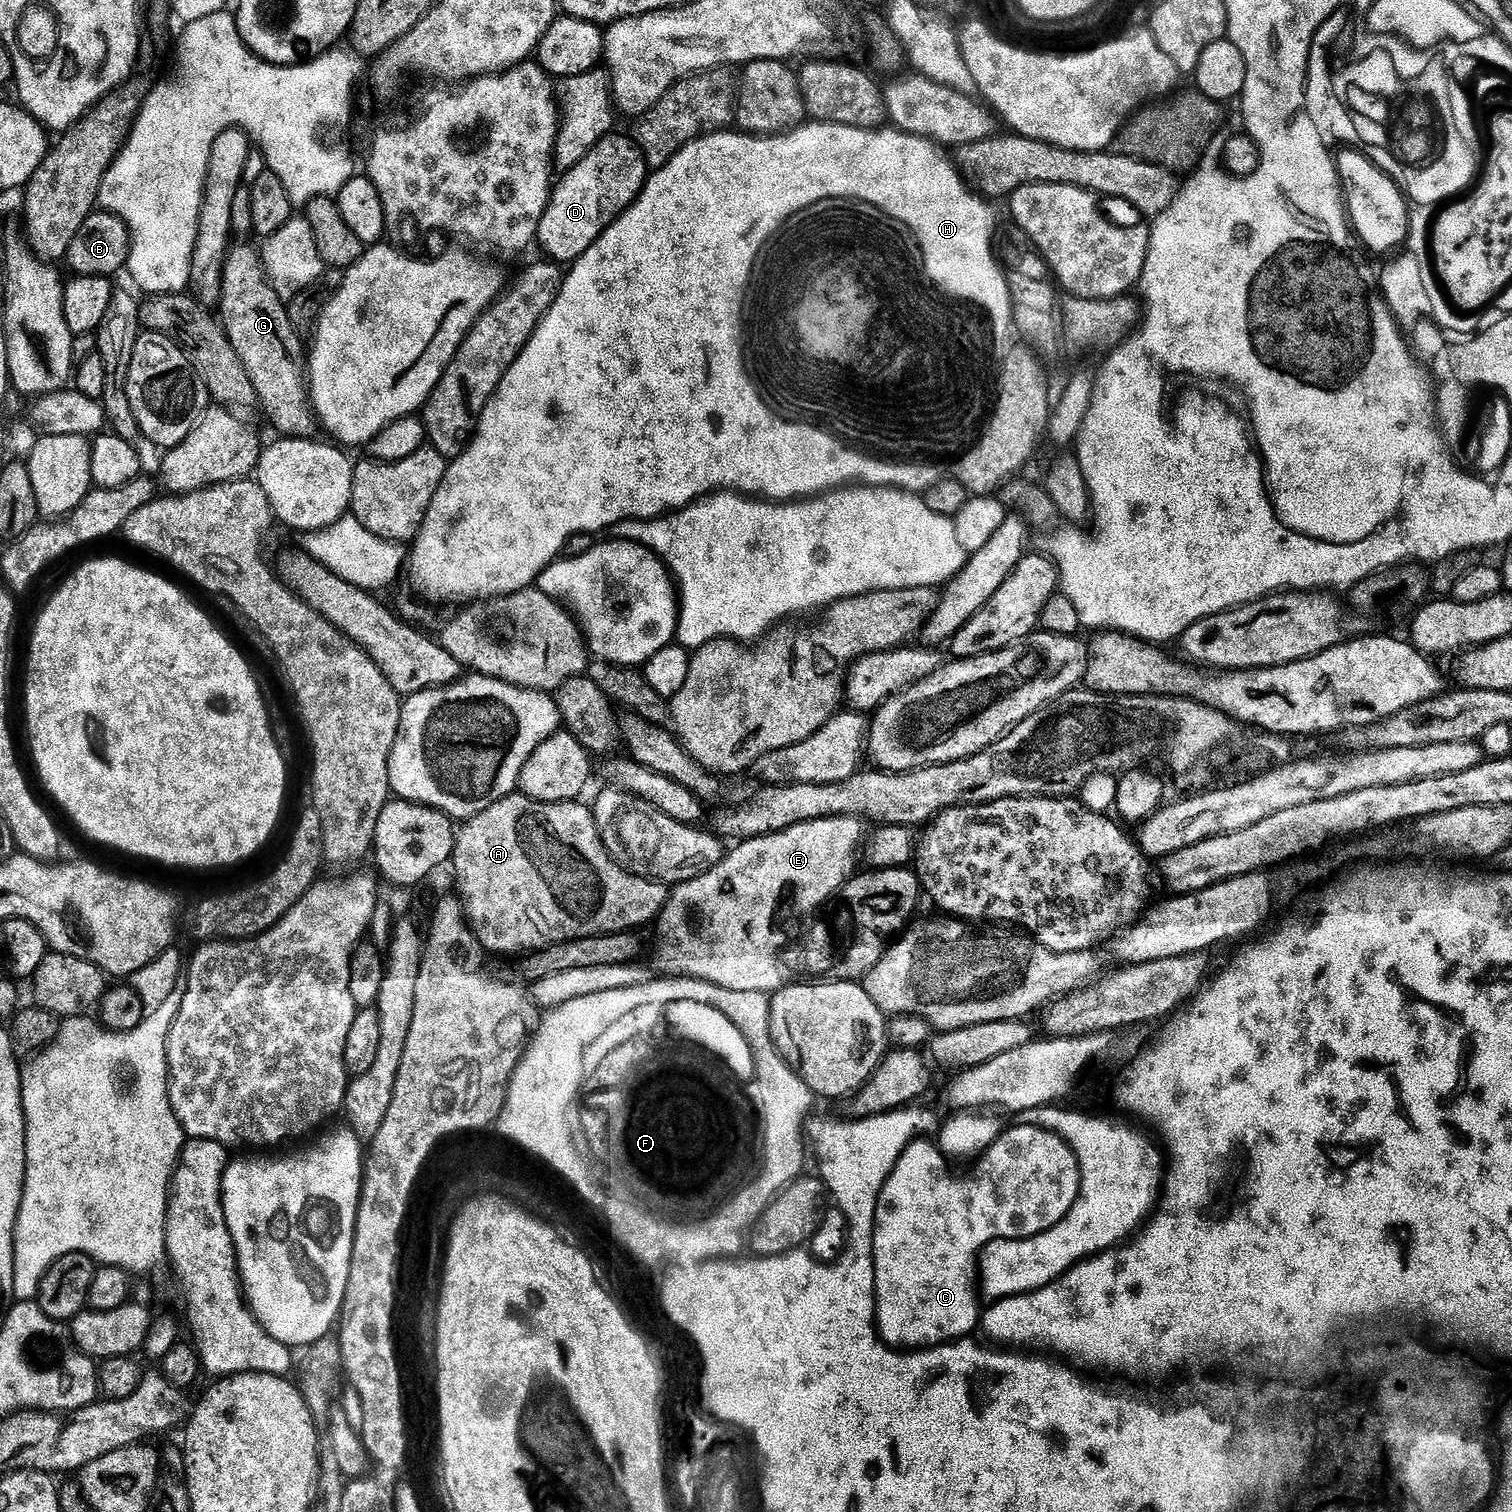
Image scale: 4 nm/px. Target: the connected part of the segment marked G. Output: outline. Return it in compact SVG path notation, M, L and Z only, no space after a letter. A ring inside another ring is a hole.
M240 244L229 251L224 262L224 276L220 280L220 303L218 305L219 319L228 341L234 346L246 374L256 391L258 404L264 407L268 420L272 424L280 424L285 437L307 440L315 437L318 432L318 417L312 406L310 395L310 381L306 371L306 348L300 345L301 333L290 322L285 301L268 283L264 275L262 256L248 244Z

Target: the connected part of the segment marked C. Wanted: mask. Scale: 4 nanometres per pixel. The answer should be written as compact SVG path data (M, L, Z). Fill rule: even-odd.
M916 1138L908 1145L902 1153L900 1160L894 1166L893 1172L890 1173L888 1180L884 1184L884 1188L877 1198L876 1223L873 1230L873 1262L876 1271L876 1316L875 1325L879 1331L881 1341L892 1344L930 1344L936 1340L948 1342L947 1336L954 1336L958 1340L971 1337L972 1331L977 1331L981 1321L982 1305L976 1301L976 1292L978 1296L978 1257L984 1251L984 1247L991 1240L1020 1240L1020 1232L1024 1232L1024 1228L1020 1228L1020 1224L1016 1224L1016 1220L1004 1220L1004 1216L1000 1216L1000 1212L1004 1212L1004 1208L996 1208L996 1204L1000 1204L1000 1200L996 1200L996 1192L992 1192L992 1188L984 1188L984 1180L980 1180L980 1184L972 1184L972 1204L968 1204L968 1200L964 1200L964 1204L960 1204L960 1188L964 1188L965 1180L960 1176L951 1176L948 1173L949 1161L941 1152L935 1143L932 1144L927 1138ZM976 1188L984 1188L984 1196L980 1196L980 1192L976 1192Z

